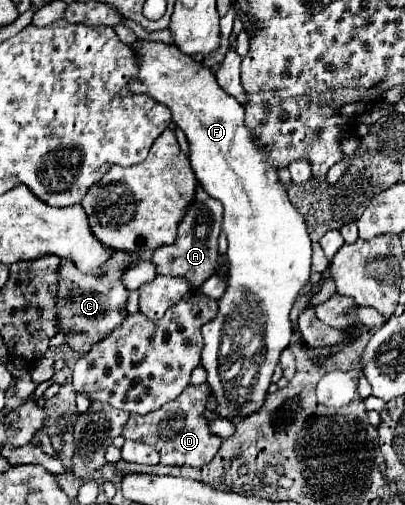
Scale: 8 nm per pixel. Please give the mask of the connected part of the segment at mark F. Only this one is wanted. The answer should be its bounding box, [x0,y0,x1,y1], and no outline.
[130,40,310,420]

